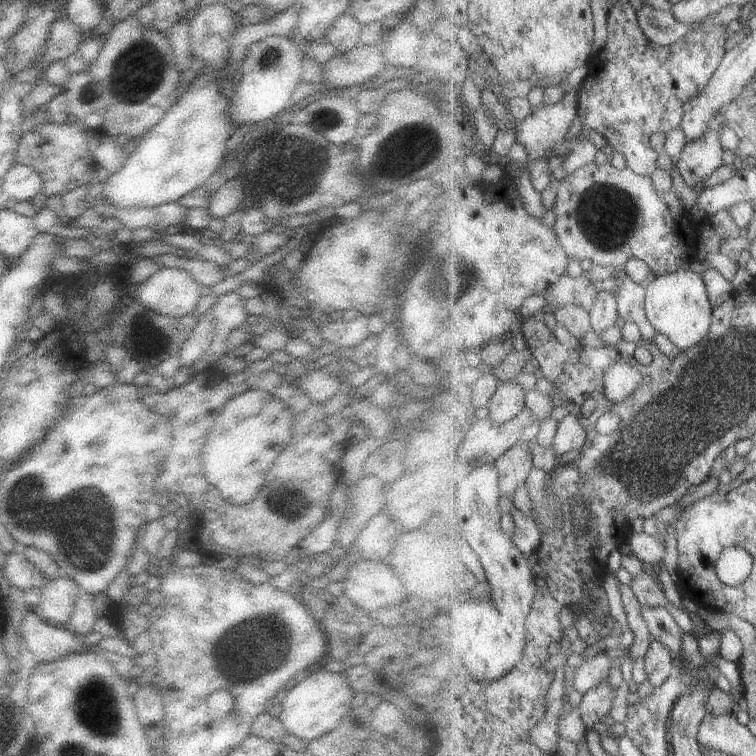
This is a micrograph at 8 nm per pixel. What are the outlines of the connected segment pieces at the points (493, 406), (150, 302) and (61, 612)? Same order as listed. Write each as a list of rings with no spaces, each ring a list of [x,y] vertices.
[[[514,382],[497,383],[491,390],[489,401],[480,406],[479,411],[487,420],[495,424],[505,424],[523,412],[523,398],[527,393]]]
[[[162,267],[136,286],[138,303],[165,317],[180,318],[196,309],[202,289],[187,270]]]
[[[61,575],[43,586],[35,610],[44,621],[64,627],[73,612],[75,596],[79,590],[71,578]]]

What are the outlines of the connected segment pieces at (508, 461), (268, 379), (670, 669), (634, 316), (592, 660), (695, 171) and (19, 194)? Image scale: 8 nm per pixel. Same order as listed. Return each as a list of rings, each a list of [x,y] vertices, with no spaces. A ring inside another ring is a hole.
[[[528,443],[513,446],[494,464],[499,470],[501,493],[511,499],[526,485],[529,474],[534,470],[534,458]]]
[[[211,370],[209,376],[207,372],[194,374],[187,384],[173,387],[165,394],[159,394],[151,384],[146,383],[138,390],[143,404],[165,418],[172,432],[171,452],[155,480],[154,493],[163,496],[163,500],[179,496],[199,512],[202,520],[197,542],[201,550],[211,555],[227,555],[239,561],[253,561],[258,557],[263,562],[282,561],[293,547],[299,546],[303,538],[307,538],[309,532],[313,532],[328,516],[325,508],[330,502],[335,482],[339,482],[341,464],[346,453],[332,436],[333,408],[310,400],[300,389],[289,384],[283,374],[273,370],[262,373],[248,371],[221,378]],[[253,389],[277,397],[289,408],[293,414],[293,438],[275,458],[257,498],[245,506],[231,506],[223,502],[217,490],[203,478],[203,446],[223,406],[231,398]],[[173,476],[175,490],[179,494],[173,490]],[[183,494],[187,496],[185,500]]]
[[[651,640],[644,660],[648,681],[654,689],[665,684],[675,674],[671,652],[657,640]]]
[[[615,270],[614,278],[618,279],[619,287],[615,291],[618,301],[618,314],[628,323],[635,323],[639,327],[643,344],[650,344],[656,335],[656,329],[648,320],[648,314],[645,310],[646,288],[641,284],[634,282],[624,270]]]
[[[599,653],[584,659],[582,664],[575,669],[573,674],[574,689],[582,695],[592,690],[603,682],[605,678],[609,678],[611,674],[611,666],[617,664],[617,660],[613,662],[607,654]]]
[[[717,115],[709,124],[708,132],[699,140],[687,142],[675,161],[679,174],[689,186],[705,180],[723,166],[725,148],[719,140],[721,126],[727,126],[726,120]]]
[[[14,163],[1,182],[1,195],[3,199],[8,198],[12,201],[31,201],[37,193],[41,193],[41,186],[43,186],[43,180],[31,166]]]

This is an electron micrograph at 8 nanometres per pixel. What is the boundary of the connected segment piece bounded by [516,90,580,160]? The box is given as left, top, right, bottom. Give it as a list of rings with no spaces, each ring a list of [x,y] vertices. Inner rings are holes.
[[[569,90],[557,105],[543,105],[524,120],[517,121],[516,138],[525,145],[531,157],[547,160],[557,155],[556,147],[567,138],[579,113],[578,90]]]

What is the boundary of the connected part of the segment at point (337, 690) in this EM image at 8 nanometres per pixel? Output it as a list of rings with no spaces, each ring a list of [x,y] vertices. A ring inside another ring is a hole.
[[[322,668],[316,674],[309,674],[305,680],[295,684],[291,690],[286,691],[285,699],[280,703],[282,711],[279,720],[287,732],[287,737],[296,737],[311,743],[334,730],[345,714],[352,707],[353,690],[345,684],[343,674],[329,674]]]

